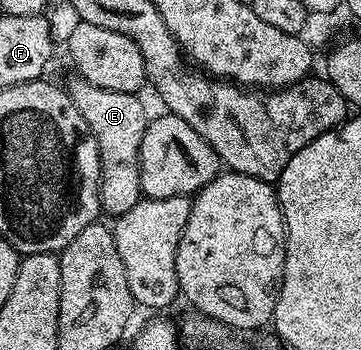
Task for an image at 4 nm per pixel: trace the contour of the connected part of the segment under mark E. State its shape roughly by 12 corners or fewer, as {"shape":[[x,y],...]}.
{"shape":[[65,83],[97,141],[104,216],[144,198],[138,94]]}

